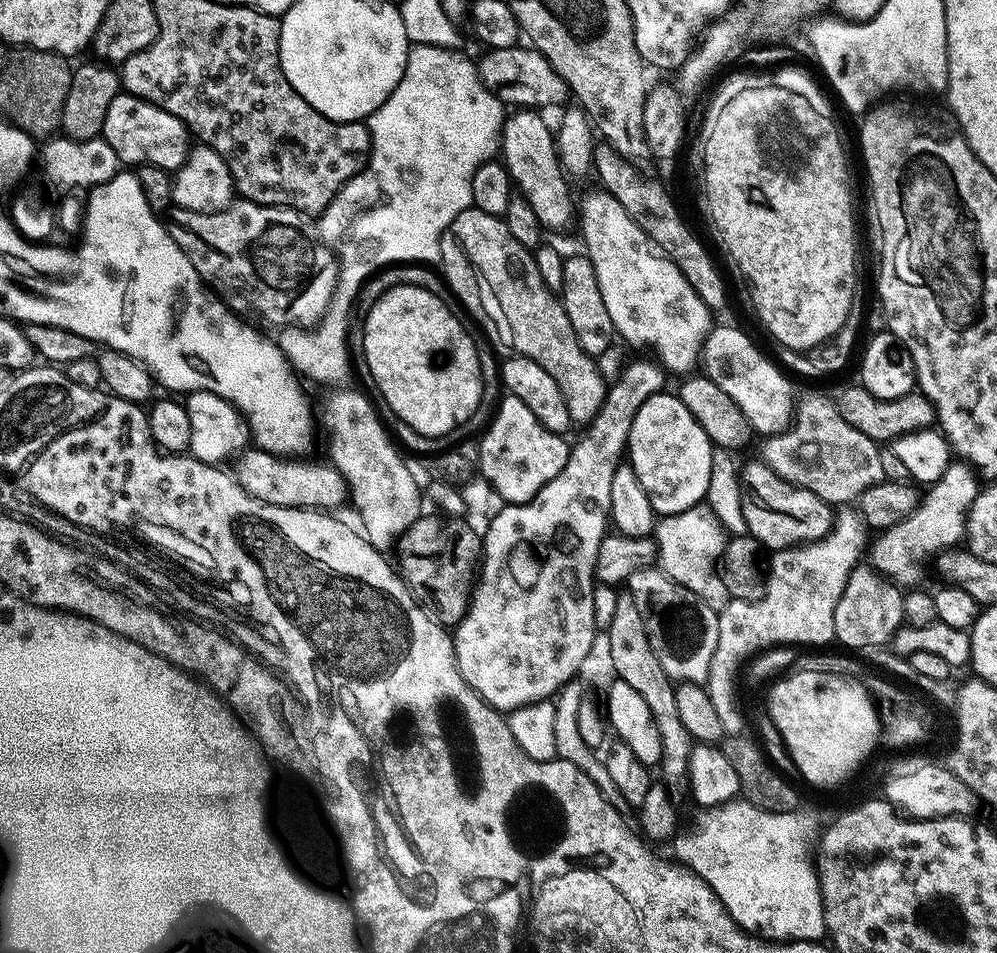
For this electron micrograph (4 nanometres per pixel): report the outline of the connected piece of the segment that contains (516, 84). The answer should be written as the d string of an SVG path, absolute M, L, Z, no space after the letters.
M531 46L494 48L485 53L485 56L479 57L478 60L480 77L501 104L505 106L516 104L512 106L523 106L528 110L545 110L544 108L558 107L559 109L569 103L568 83L560 77L558 70L554 70L554 66L550 66L548 59L536 48Z

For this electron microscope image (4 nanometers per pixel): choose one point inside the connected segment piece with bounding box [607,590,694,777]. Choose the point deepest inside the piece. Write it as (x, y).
(634, 662)

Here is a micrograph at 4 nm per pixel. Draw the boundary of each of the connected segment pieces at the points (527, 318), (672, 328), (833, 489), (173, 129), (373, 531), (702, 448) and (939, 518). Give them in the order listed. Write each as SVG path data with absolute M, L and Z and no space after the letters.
M475 206L462 210L454 222L440 239L440 260L442 275L448 282L451 295L457 296L468 307L468 312L476 316L478 323L484 327L489 341L501 344L505 353L525 356L538 362L542 370L547 370L550 378L558 382L558 390L562 390L562 398L566 398L566 410L570 410L573 425L587 426L598 414L604 401L606 381L600 373L600 365L582 346L578 346L578 338L574 338L574 326L570 326L570 318L566 318L566 310L560 303L557 293L551 292L538 274L536 257L506 226L506 222L494 214L486 214Z
M597 190L597 192L588 192L578 204L578 224L584 231L584 244L586 254L594 266L594 274L598 274L598 290L602 290L602 302L606 302L606 310L610 314L610 322L614 322L616 327L616 336L624 339L626 343L633 344L636 348L649 348L650 351L656 352L655 359L669 373L684 372L688 374L691 369L697 367L704 351L704 340L708 333L714 327L712 321L713 313L698 298L694 286L686 282L682 270L664 253L662 246L658 246L634 222L630 214L622 207L622 202L614 198L609 192Z
M808 396L801 404L799 401L794 412L794 423L785 432L767 437L766 443L768 445L762 453L763 459L778 475L791 484L797 484L818 494L818 498L822 498L830 506L847 505L861 497L868 487L885 479L877 441L866 438L862 430L854 430L854 426L850 426L846 418L838 414L835 403L829 397L827 400L824 396Z
M123 90L106 110L102 137L118 154L124 166L153 164L159 168L175 170L183 164L190 151L190 133L182 121L174 118L174 114Z
M348 390L333 391L336 393L329 398L324 410L324 422L328 426L328 450L332 454L330 464L344 475L350 504L356 507L360 515L362 534L370 546L387 553L388 547L391 544L393 547L407 528L422 515L422 488L416 485L411 470L396 453L397 445L376 413L376 404L368 401L360 392L344 391Z
M659 392L642 402L642 410L634 414L626 449L627 463L632 465L634 474L638 474L638 482L642 482L653 512L660 516L690 510L707 497L714 447L679 395L672 393L671 396L670 392Z
M967 463L949 464L946 474L923 493L917 508L907 518L881 531L877 535L880 537L871 541L871 567L889 578L901 576L904 580L912 580L916 576L915 564L922 563L924 557L959 545L965 539L968 510L978 491L976 480L977 473Z

